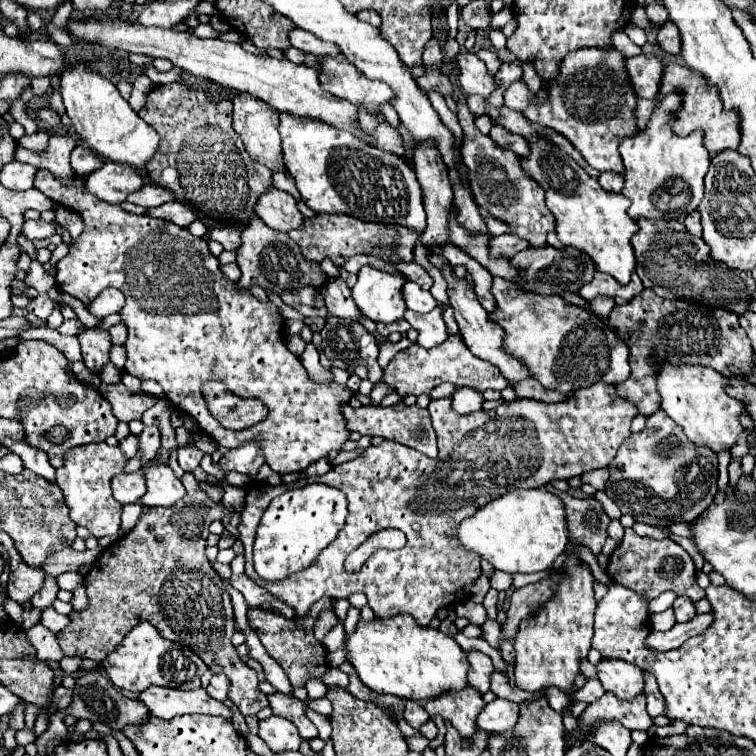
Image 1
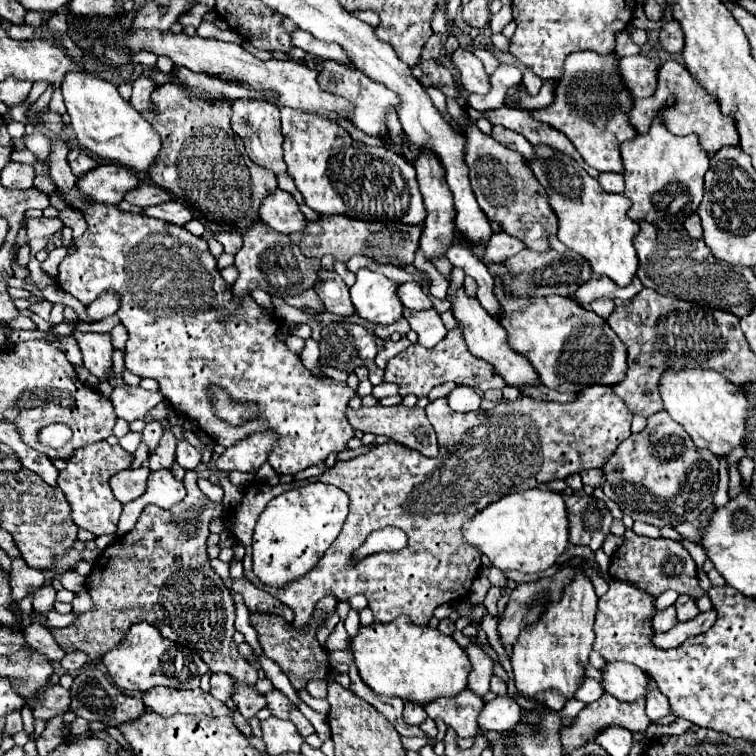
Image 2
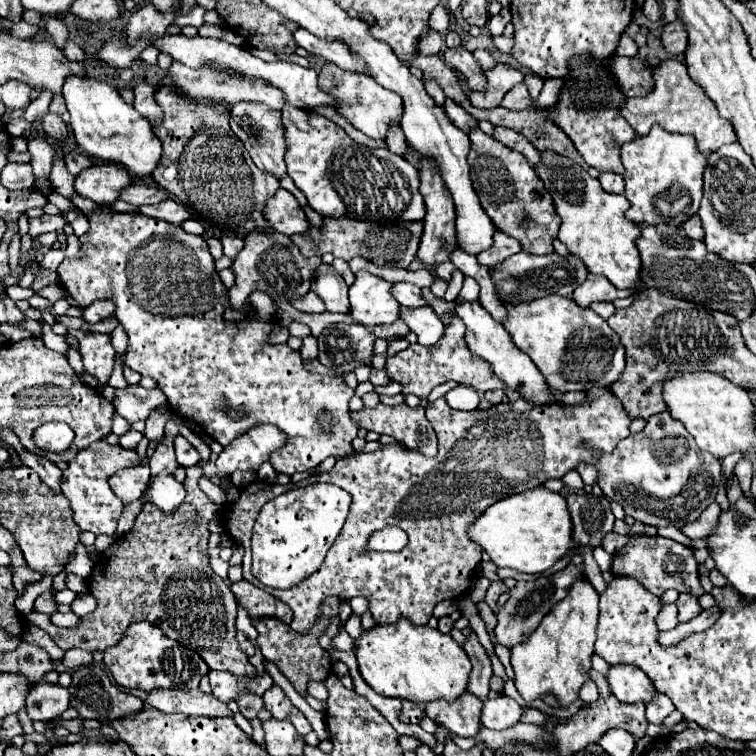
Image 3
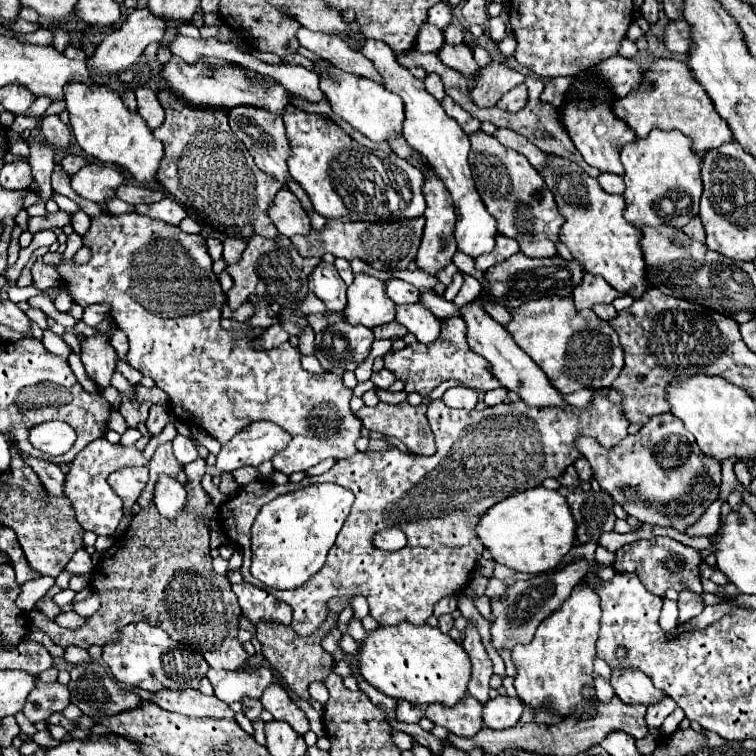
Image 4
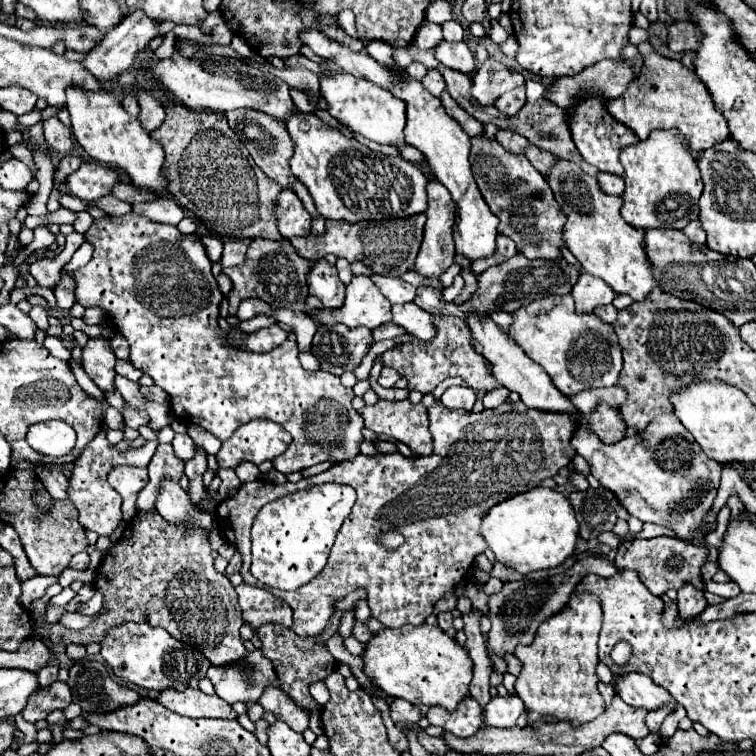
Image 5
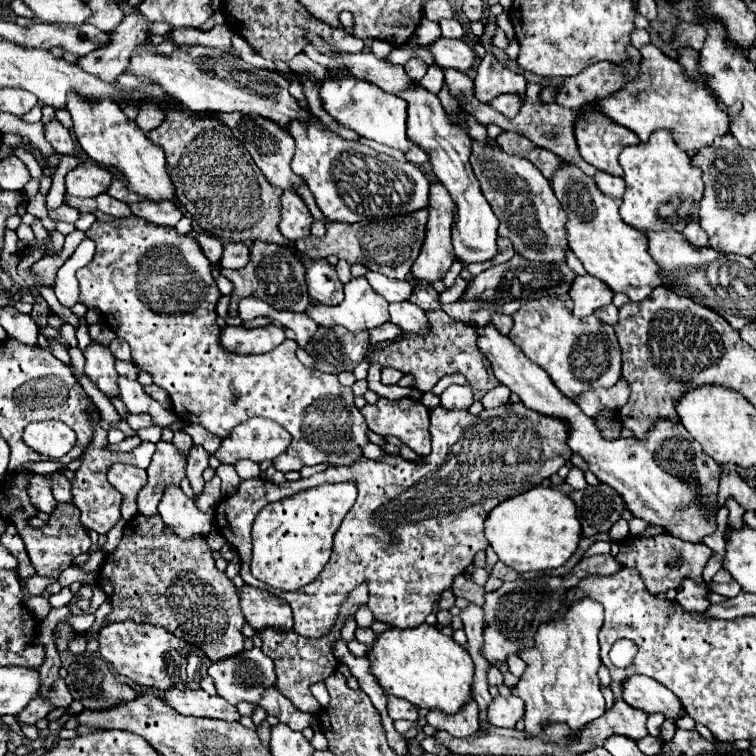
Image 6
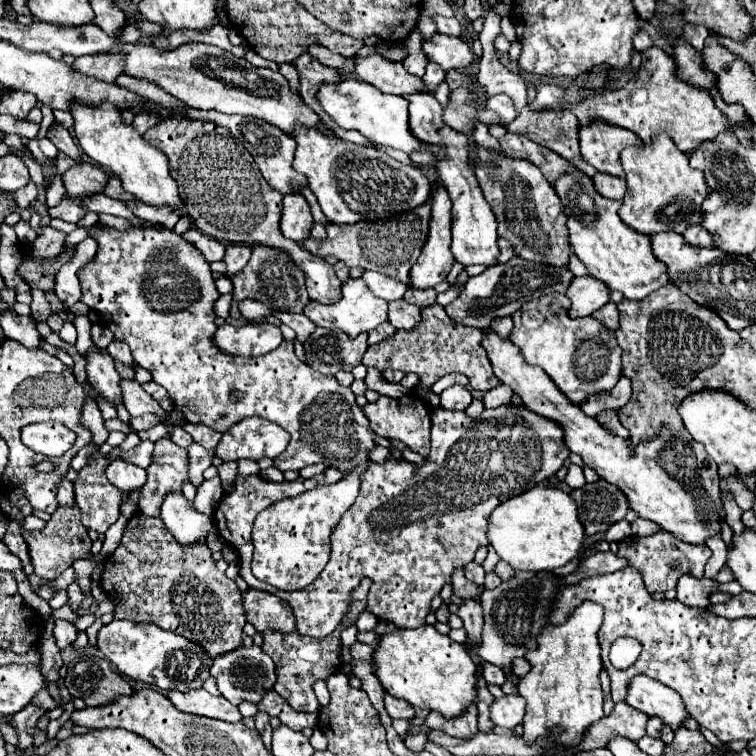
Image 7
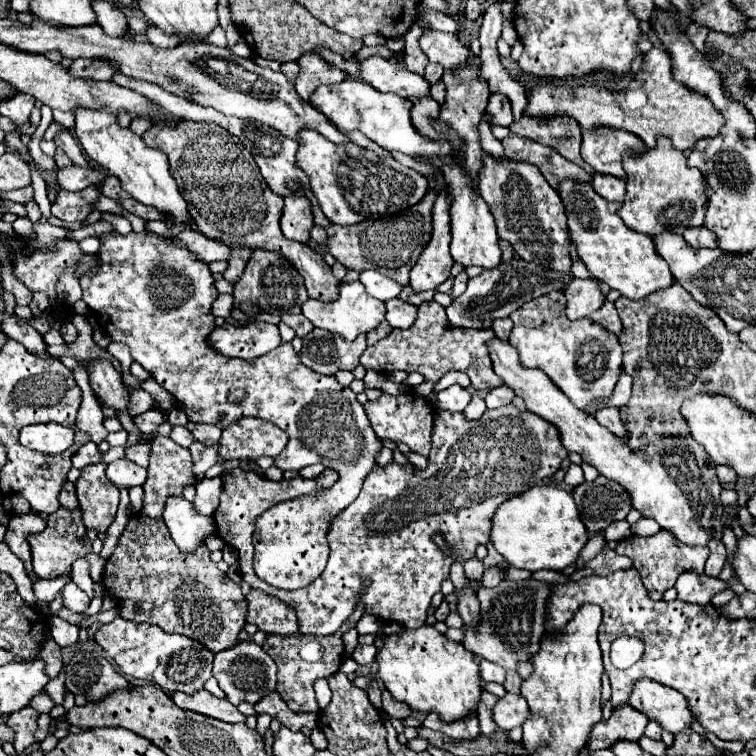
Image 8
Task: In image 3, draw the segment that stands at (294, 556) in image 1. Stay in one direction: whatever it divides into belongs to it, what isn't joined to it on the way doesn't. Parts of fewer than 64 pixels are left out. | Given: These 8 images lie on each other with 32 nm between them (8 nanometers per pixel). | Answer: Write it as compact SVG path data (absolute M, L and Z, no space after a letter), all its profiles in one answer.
M312 484L290 490L268 502L252 530L252 574L270 588L292 588L314 574L348 516L352 494L334 484Z

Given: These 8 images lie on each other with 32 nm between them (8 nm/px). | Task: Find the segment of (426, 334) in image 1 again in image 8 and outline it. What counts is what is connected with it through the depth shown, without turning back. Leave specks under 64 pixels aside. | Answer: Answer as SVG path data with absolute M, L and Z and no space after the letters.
M398 298L384 302L386 304L386 322L392 328L408 328L416 320L416 306L402 302Z

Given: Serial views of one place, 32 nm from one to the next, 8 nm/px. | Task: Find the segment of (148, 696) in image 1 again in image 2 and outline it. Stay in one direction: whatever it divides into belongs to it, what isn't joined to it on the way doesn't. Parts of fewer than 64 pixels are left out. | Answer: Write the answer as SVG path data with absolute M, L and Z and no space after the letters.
M152 688L144 694L144 704L160 716L172 714L206 714L206 716L232 716L232 710L216 700L212 694L196 690L170 690Z

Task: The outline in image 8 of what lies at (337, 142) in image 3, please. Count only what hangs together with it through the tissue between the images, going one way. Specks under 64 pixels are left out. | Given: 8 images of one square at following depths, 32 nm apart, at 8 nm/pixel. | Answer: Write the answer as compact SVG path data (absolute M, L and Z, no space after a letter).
M300 132L300 148L296 164L310 176L310 186L324 216L338 226L352 226L362 220L380 220L394 216L404 208L420 202L428 190L428 180L402 166L394 158L380 158L372 150L352 144L352 148L336 146L318 132Z

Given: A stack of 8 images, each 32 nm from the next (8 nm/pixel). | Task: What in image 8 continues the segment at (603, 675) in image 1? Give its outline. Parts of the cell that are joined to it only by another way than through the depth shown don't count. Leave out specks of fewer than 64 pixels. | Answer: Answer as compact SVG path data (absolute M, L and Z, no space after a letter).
M638 680L628 704L674 736L696 722L688 700L674 688L654 684L654 680Z

